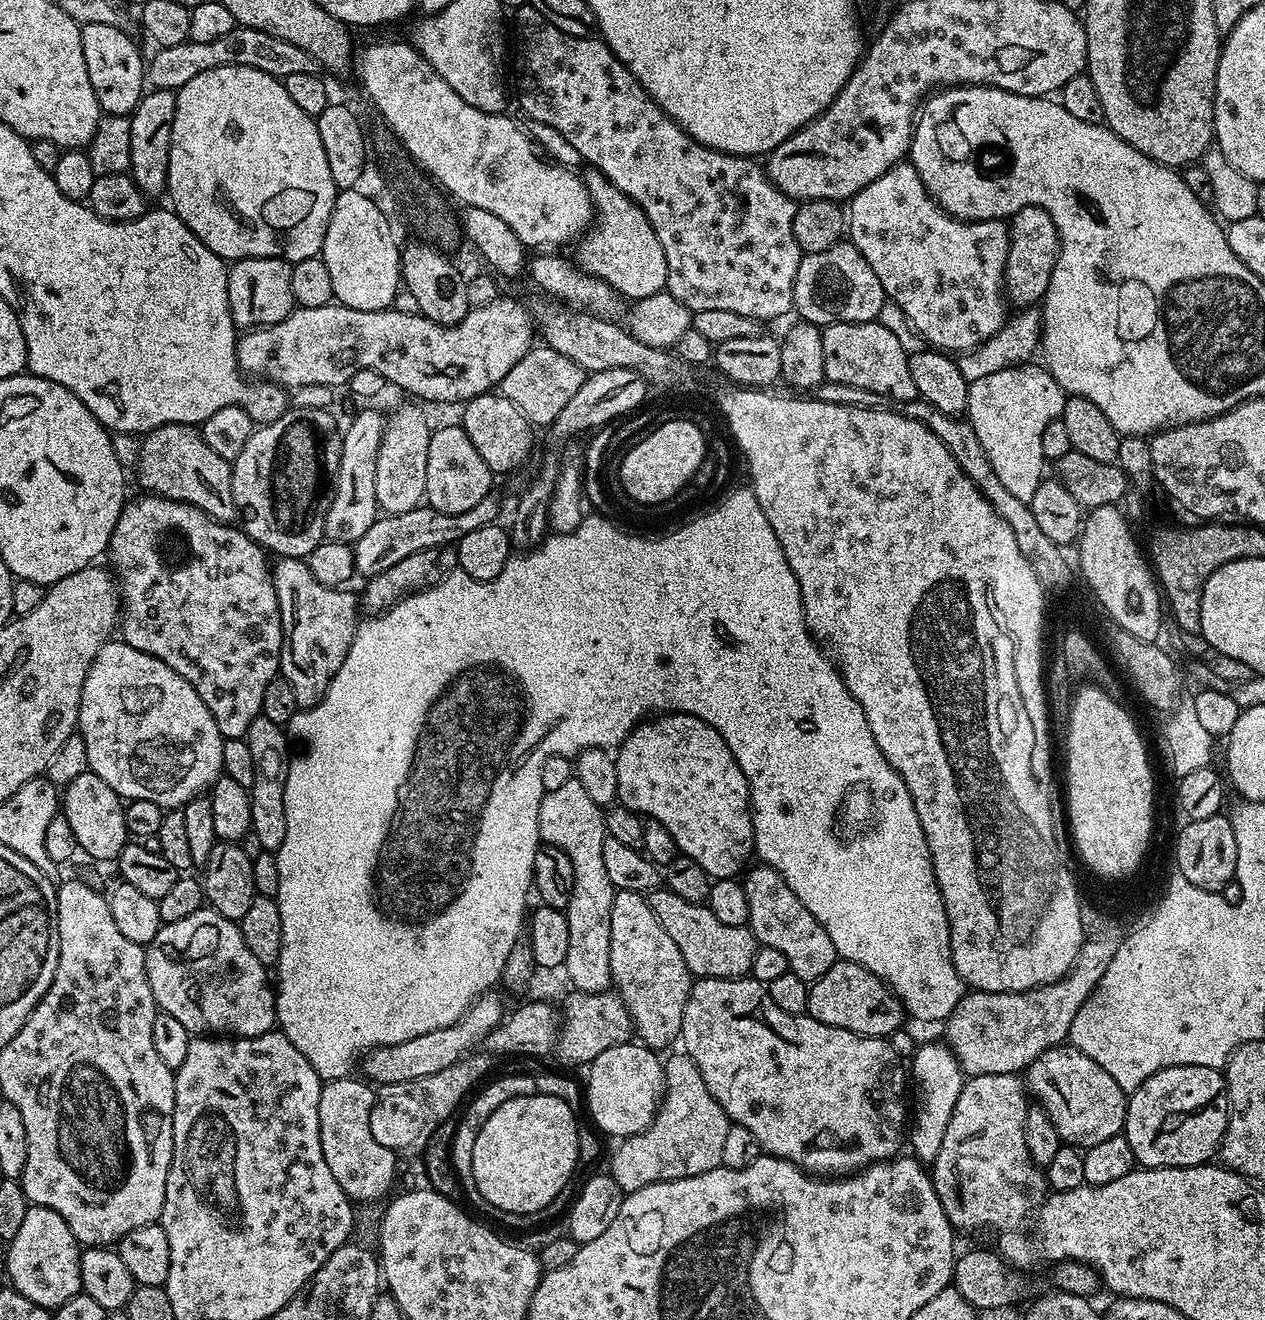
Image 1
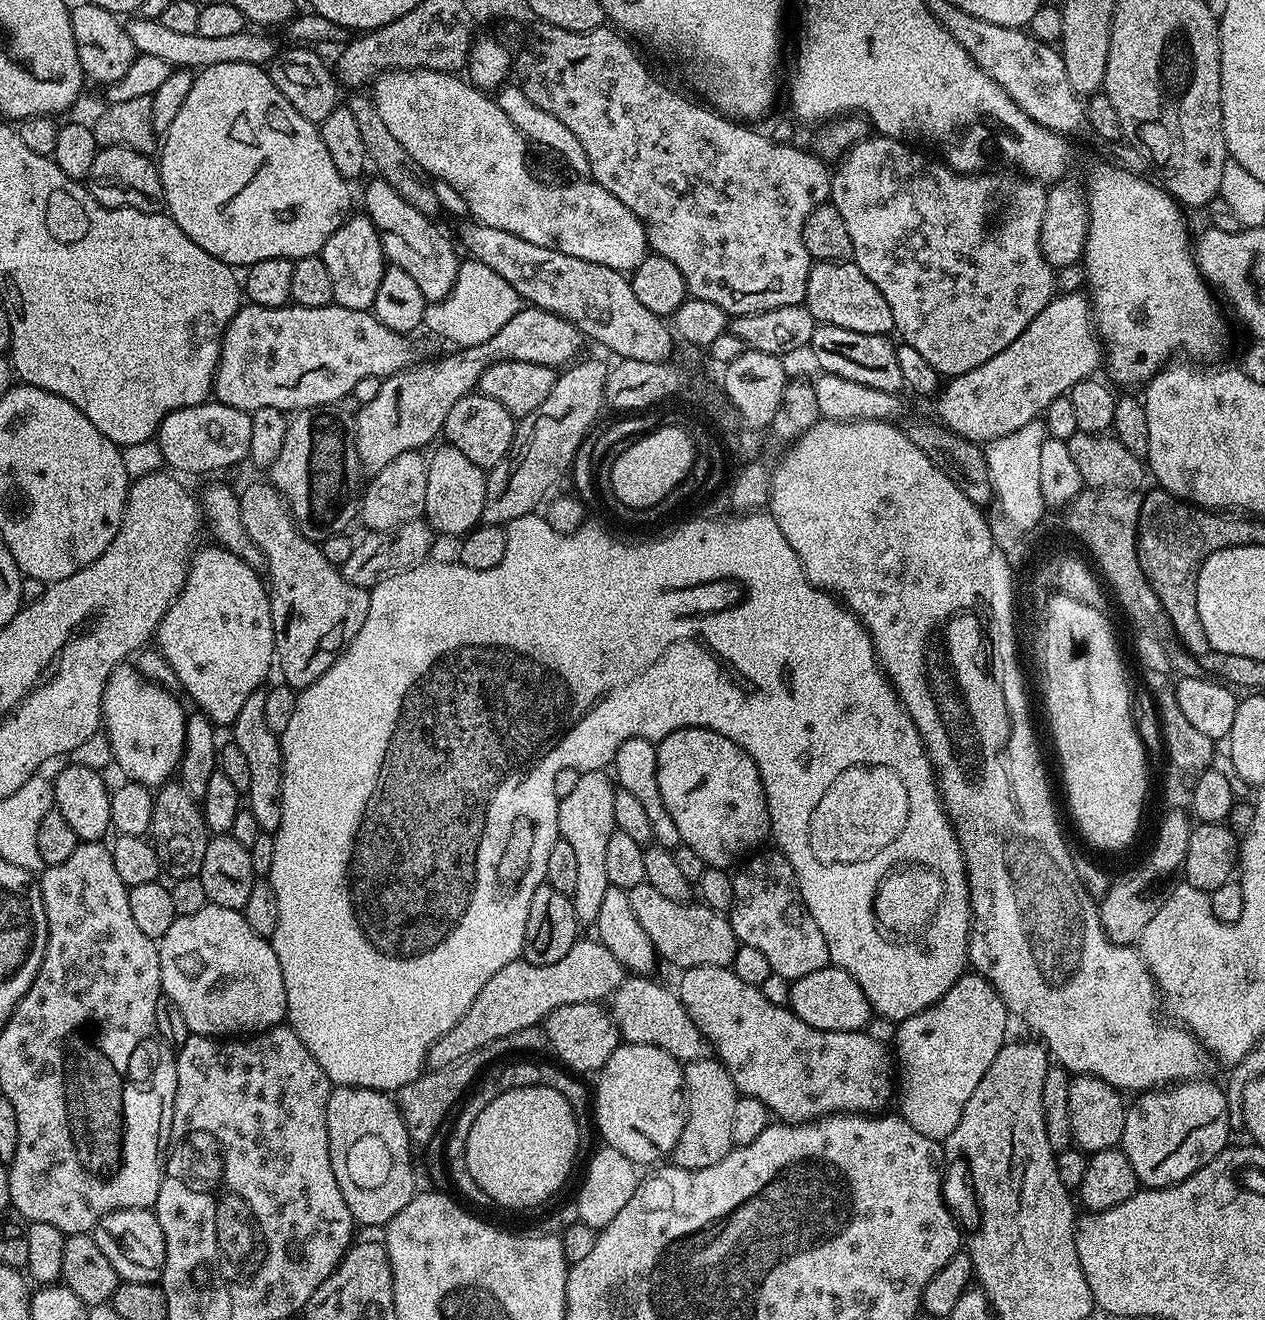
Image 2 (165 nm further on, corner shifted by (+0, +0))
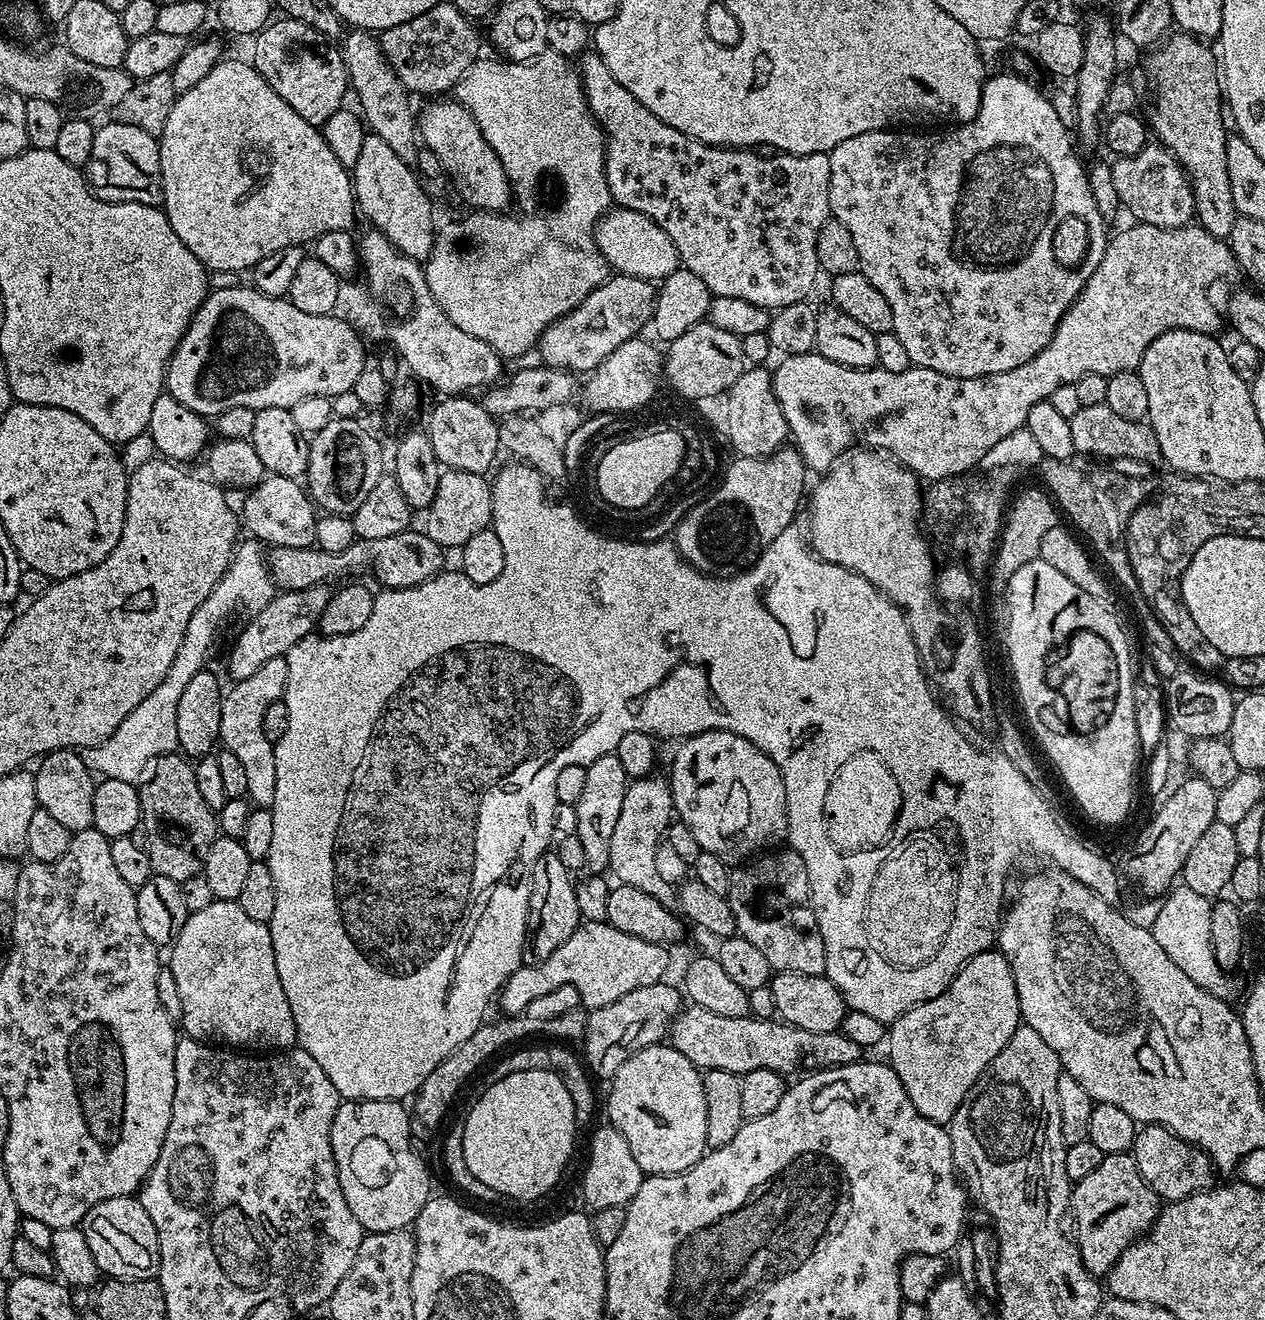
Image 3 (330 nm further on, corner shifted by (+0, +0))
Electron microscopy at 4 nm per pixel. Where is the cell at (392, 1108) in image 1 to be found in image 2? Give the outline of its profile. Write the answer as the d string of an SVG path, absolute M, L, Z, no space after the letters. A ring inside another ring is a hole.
M543 1027L518 1030L518 1034L510 1034L506 1038L495 1040L490 1046L478 1050L472 1056L462 1058L457 1064L421 1072L418 1078L414 1078L414 1082L399 1088L394 1096L396 1107L400 1109L400 1117L408 1131L409 1141L416 1146L425 1146L438 1134L440 1128L445 1127L446 1121L444 1119L448 1115L450 1115L449 1117L453 1115L454 1109L461 1103L462 1097L473 1087L472 1079L475 1078L476 1071L483 1064L490 1063L492 1056L500 1056L503 1052L508 1051L528 1052L531 1048L540 1047L543 1049L545 1044L546 1037ZM452 1107L454 1107L453 1112Z

